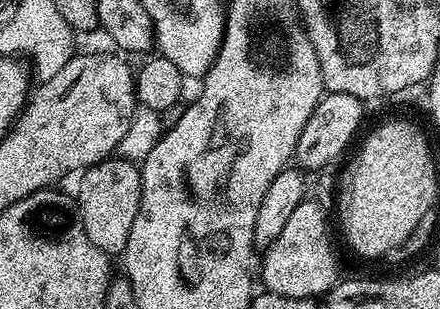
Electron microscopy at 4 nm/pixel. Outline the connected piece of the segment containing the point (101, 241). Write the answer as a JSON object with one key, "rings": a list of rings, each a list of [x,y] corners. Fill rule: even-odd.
{"rings":[[[111,156],[89,167],[81,178],[76,201],[84,232],[88,232],[88,240],[92,240],[92,244],[96,244],[96,248],[100,248],[108,256],[121,255],[122,249],[128,244],[132,220],[136,220],[136,212],[140,208],[141,169],[127,158]]]}

